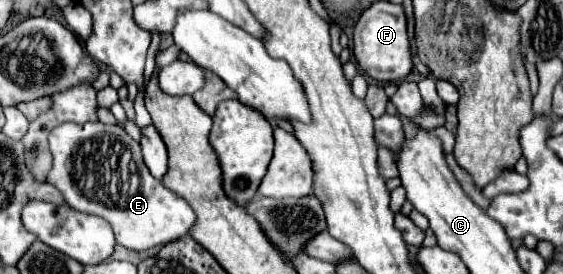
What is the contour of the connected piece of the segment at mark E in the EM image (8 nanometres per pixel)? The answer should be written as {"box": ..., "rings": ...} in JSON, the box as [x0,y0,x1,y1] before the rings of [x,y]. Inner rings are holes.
{"box":[47,122,195,250],"rings":[[[67,122],[51,130],[49,146],[53,154],[53,168],[49,170],[47,182],[57,186],[65,196],[67,204],[73,206],[75,210],[107,220],[113,228],[117,244],[129,250],[149,250],[187,236],[191,226],[195,224],[195,214],[189,208],[189,204],[179,194],[165,188],[157,178],[151,176],[149,168],[143,162],[139,142],[135,142],[119,124],[107,126],[101,122],[95,124]]]}

